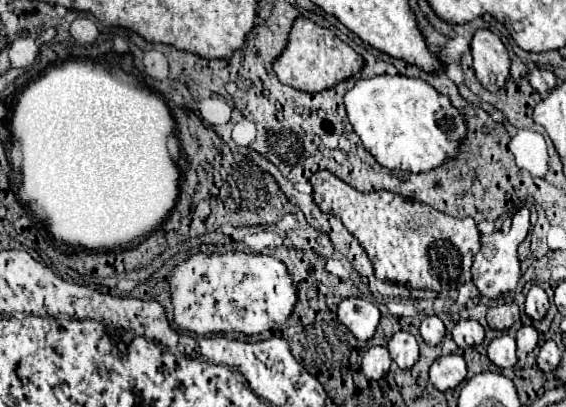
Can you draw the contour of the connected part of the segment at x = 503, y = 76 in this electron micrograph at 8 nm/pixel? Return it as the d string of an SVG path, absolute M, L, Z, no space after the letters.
M479 29L471 39L473 69L487 91L499 91L509 77L509 55L503 41L489 29Z

